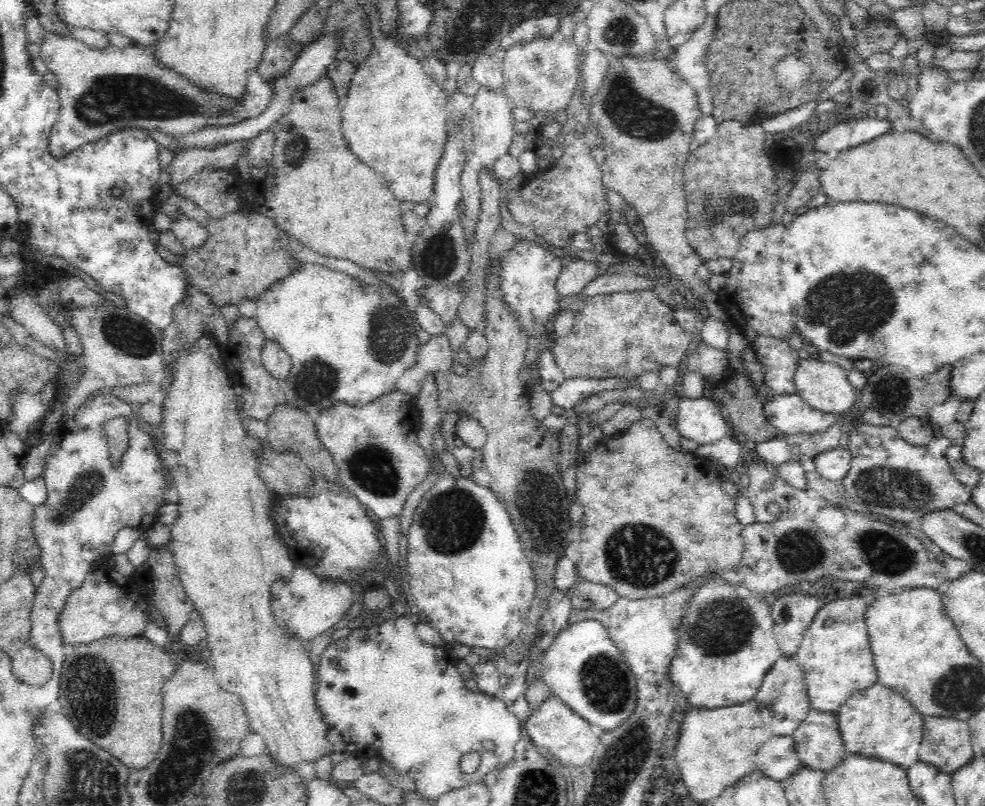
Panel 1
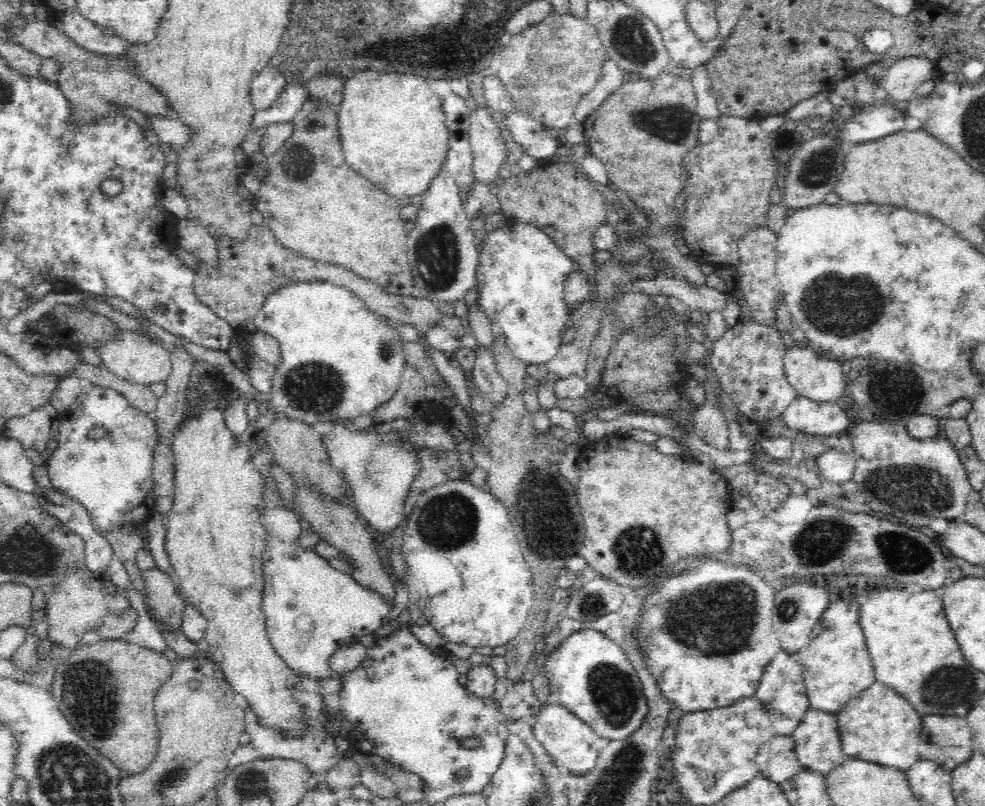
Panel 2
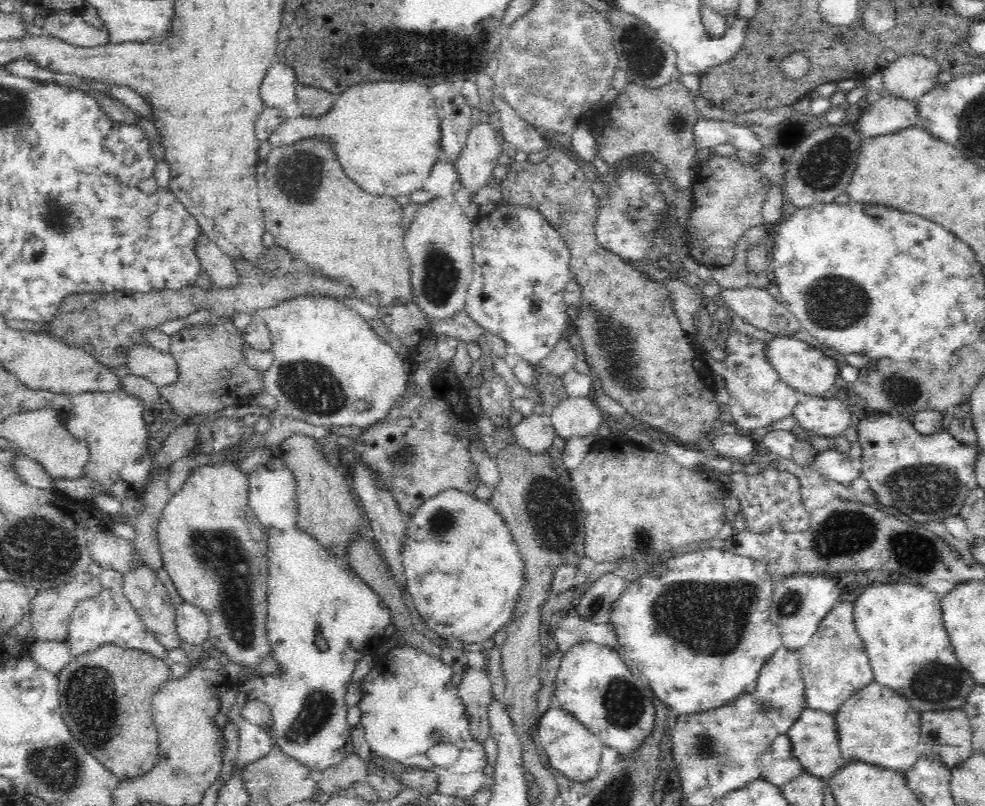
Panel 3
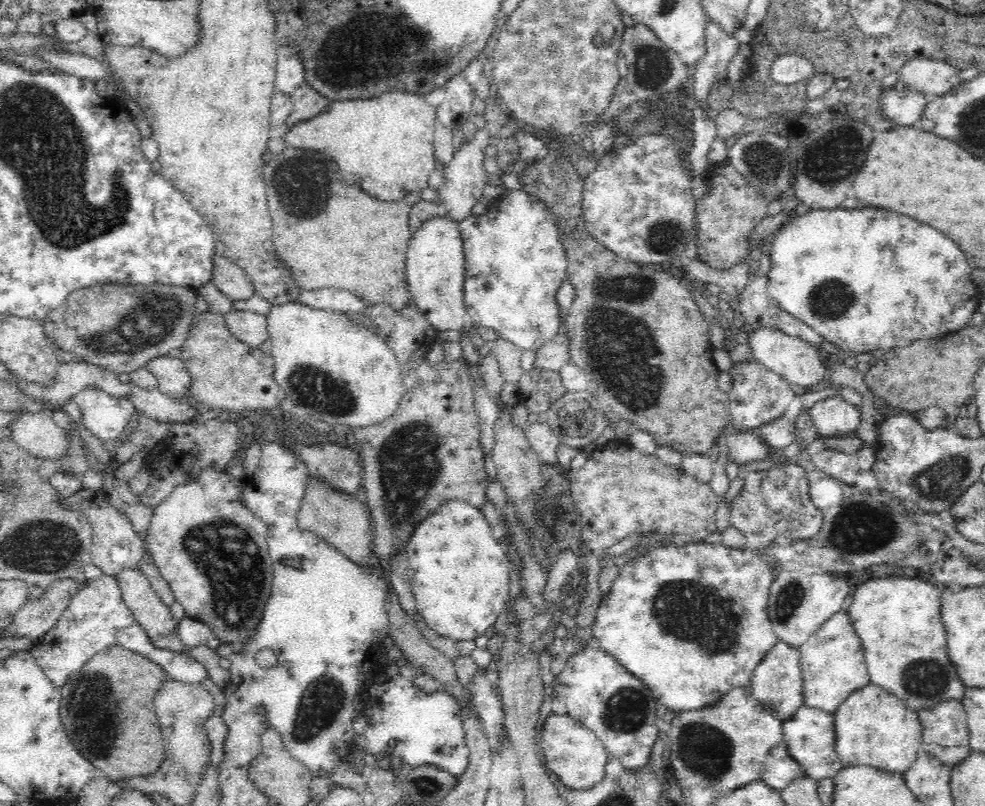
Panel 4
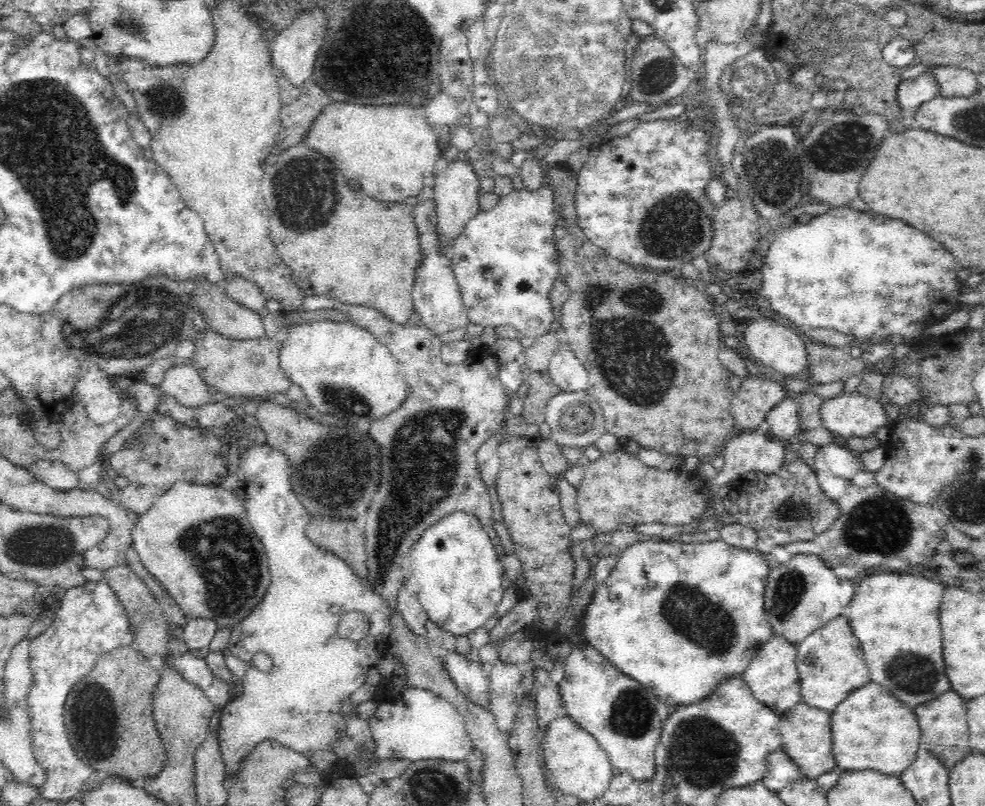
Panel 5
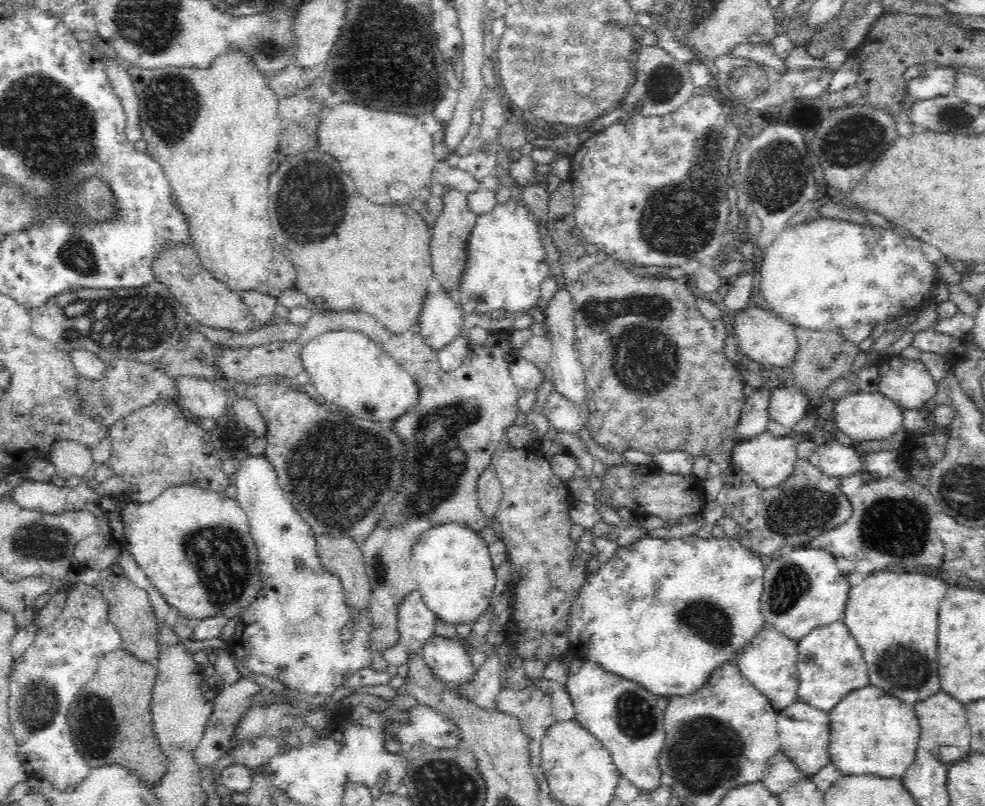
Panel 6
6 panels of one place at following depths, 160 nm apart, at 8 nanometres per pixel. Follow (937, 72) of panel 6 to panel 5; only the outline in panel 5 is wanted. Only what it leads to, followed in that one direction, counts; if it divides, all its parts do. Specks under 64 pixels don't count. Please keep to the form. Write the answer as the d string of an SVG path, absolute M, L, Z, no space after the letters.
M927 73L901 80L896 92L900 107L909 114L913 114L921 104L938 95L940 95L940 81L936 79L936 75Z

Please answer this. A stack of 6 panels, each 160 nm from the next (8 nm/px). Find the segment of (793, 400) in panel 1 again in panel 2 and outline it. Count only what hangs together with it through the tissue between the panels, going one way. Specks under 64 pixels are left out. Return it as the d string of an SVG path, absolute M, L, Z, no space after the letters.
M799 395L786 408L781 421L786 422L790 428L818 436L847 432L854 422L848 418L848 414L840 408L838 402L815 401Z

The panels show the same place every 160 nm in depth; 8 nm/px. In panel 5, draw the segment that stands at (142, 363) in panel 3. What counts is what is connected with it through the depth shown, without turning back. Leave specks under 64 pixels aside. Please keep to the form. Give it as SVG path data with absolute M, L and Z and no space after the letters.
M186 363L168 369L160 389L188 408L200 408L215 402L214 392L210 391L211 387L204 377L200 376L196 367Z

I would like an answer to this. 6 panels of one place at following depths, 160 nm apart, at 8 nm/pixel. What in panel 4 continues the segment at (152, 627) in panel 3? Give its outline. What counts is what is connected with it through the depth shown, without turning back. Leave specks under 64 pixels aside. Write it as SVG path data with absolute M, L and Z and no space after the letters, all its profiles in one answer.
M124 569L115 574L117 583L121 588L123 601L132 611L134 618L140 623L145 634L148 635L149 642L156 648L168 649L172 652L182 652L185 645L181 641L177 632L177 621L170 613L170 607L166 606L151 587L148 577L136 569Z

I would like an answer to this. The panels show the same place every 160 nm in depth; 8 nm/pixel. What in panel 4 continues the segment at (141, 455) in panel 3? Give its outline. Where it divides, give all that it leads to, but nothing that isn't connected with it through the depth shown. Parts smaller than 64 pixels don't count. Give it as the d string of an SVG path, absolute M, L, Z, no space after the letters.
M88 385L72 395L71 401L82 411L82 424L104 440L104 448L115 451L116 440L124 432L130 417L137 410L126 397L112 396L98 385Z

